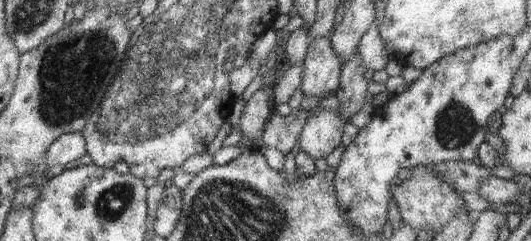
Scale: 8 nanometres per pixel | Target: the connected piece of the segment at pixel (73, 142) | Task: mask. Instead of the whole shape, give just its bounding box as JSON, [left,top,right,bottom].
[46,131,86,167]

